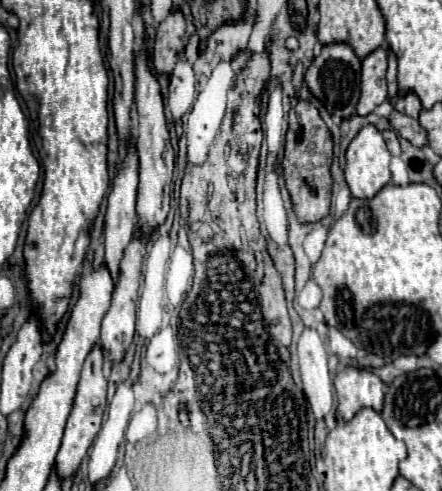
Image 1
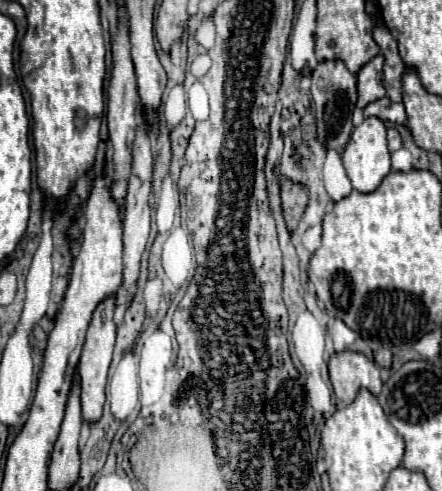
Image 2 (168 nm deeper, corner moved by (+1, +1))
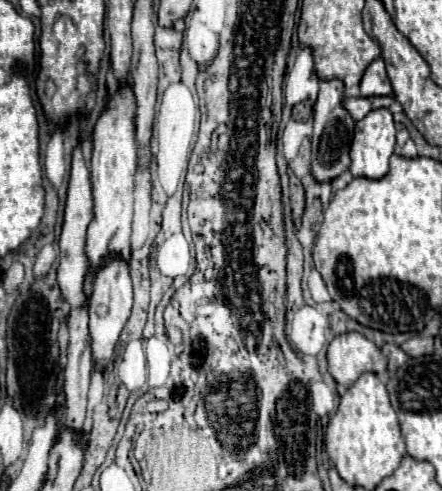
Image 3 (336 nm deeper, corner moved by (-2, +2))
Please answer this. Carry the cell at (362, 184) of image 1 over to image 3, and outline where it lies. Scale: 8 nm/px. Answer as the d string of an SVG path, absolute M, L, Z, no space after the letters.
M372 110L356 122L356 132L350 146L350 172L356 178L380 180L388 172L388 160L394 154L396 130L390 110Z

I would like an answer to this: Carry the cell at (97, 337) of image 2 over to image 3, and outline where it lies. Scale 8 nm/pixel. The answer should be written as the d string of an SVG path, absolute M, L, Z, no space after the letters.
M108 258L94 276L94 290L88 304L88 312L90 312L88 328L92 338L92 362L96 372L104 372L106 366L112 362L114 346L118 342L124 324L130 318L130 310L132 310L132 284L128 274L128 264L118 258Z

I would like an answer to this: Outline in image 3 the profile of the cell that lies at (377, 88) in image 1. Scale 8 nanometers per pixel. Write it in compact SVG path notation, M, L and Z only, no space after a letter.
M376 58L364 72L360 82L360 96L372 98L372 96L390 96L392 86L386 74L386 64L382 58Z

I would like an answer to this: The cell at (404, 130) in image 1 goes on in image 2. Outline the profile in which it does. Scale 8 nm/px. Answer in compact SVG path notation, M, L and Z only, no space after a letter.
M389 97L377 99L375 103L369 103L363 109L365 117L379 117L383 121L391 121L391 123L405 123L407 115L405 115L405 107L403 103L393 103Z

